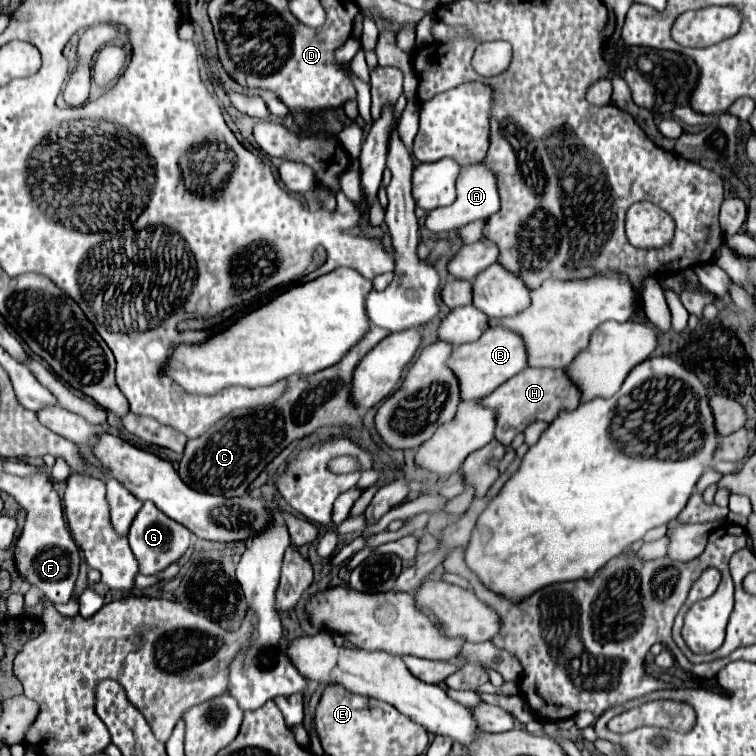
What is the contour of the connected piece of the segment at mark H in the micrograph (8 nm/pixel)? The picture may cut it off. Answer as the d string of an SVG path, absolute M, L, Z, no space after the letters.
M526 368L524 372L520 372L520 374L512 376L510 380L506 380L492 394L482 398L480 404L488 406L496 412L494 438L500 444L510 446L514 436L518 432L522 432L528 424L532 424L536 420L552 422L558 416L558 412L574 410L580 404L580 392L568 380L564 368L558 368L558 370L552 370L552 368Z

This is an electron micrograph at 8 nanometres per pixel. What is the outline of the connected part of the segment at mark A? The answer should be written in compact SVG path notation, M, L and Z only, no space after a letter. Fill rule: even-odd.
M472 164L472 166L460 170L460 176L456 180L456 200L450 206L428 212L424 226L432 234L450 232L450 230L458 230L458 228L470 224L474 220L486 220L490 214L494 214L498 210L500 210L500 196L498 196L496 176L482 164Z

